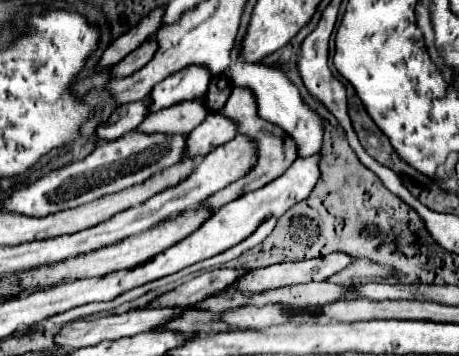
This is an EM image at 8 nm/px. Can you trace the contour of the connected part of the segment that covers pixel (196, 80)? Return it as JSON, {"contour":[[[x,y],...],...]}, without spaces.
{"contour":[[[187,67],[159,85],[153,87],[151,91],[151,109],[149,113],[155,113],[159,109],[167,109],[167,105],[175,105],[179,101],[189,101],[195,97],[203,97],[207,93],[211,77],[205,69],[201,67]]]}

